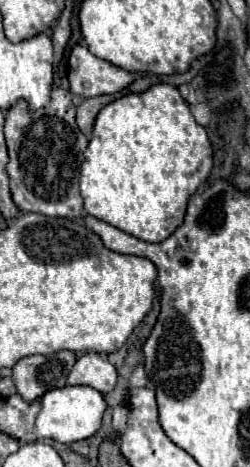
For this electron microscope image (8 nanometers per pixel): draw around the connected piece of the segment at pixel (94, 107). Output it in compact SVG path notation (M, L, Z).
M121 93L117 95L99 95L99 97L91 97L91 99L85 99L79 107L77 107L77 125L81 129L81 133L85 133L87 137L91 137L91 131L93 131L93 123L95 123L95 117L97 113L111 101L115 101Z

